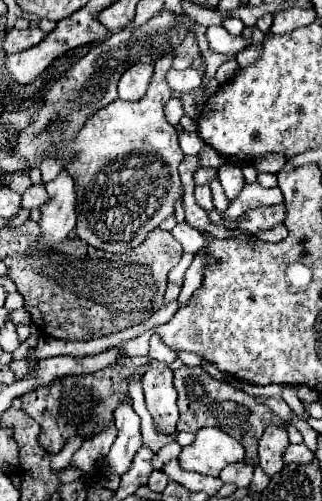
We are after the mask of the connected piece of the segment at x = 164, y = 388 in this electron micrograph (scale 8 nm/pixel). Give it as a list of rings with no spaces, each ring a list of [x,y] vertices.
[[[153,360],[141,382],[145,390],[147,410],[155,418],[155,426],[161,434],[175,434],[179,410],[175,404],[177,390],[173,388],[173,372],[165,364]]]

